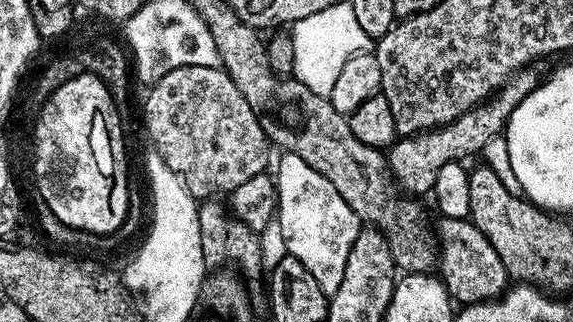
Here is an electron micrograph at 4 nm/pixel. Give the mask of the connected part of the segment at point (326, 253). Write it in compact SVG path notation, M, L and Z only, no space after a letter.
M283 152L278 161L278 173L276 172L276 184L278 187L278 211L276 219L280 223L282 238L286 244L286 252L291 257L300 259L308 271L312 271L312 279L320 283L322 290L327 295L332 295L340 287L344 279L344 267L348 263L348 251L352 251L352 243L356 243L360 222L358 216L340 199L340 191L328 183L326 176L320 171L312 171L304 159L295 153Z

